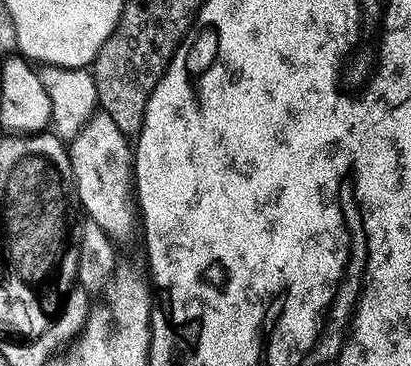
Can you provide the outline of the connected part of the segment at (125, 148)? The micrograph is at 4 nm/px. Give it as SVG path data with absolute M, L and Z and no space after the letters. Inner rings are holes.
M98 111L86 123L69 147L75 186L86 217L101 226L114 243L129 241L136 235L139 218L133 193L134 155L130 139L107 112Z

